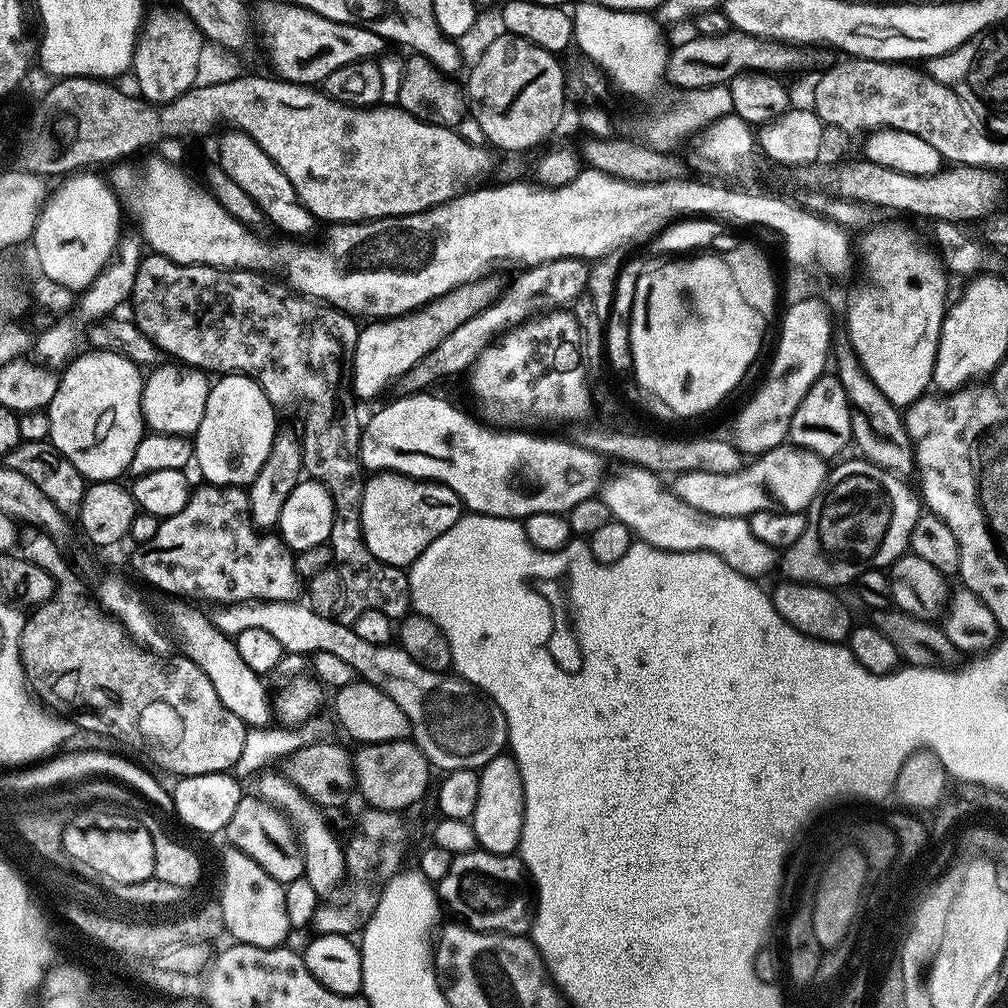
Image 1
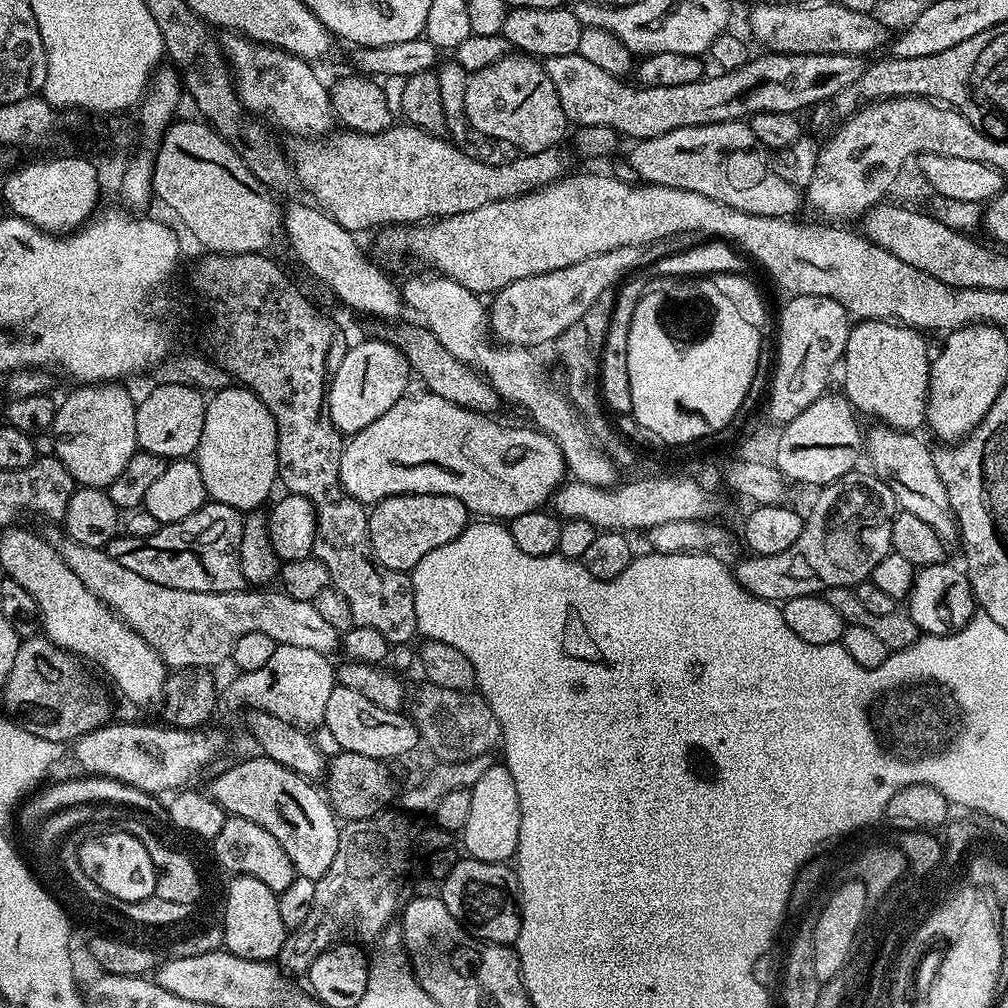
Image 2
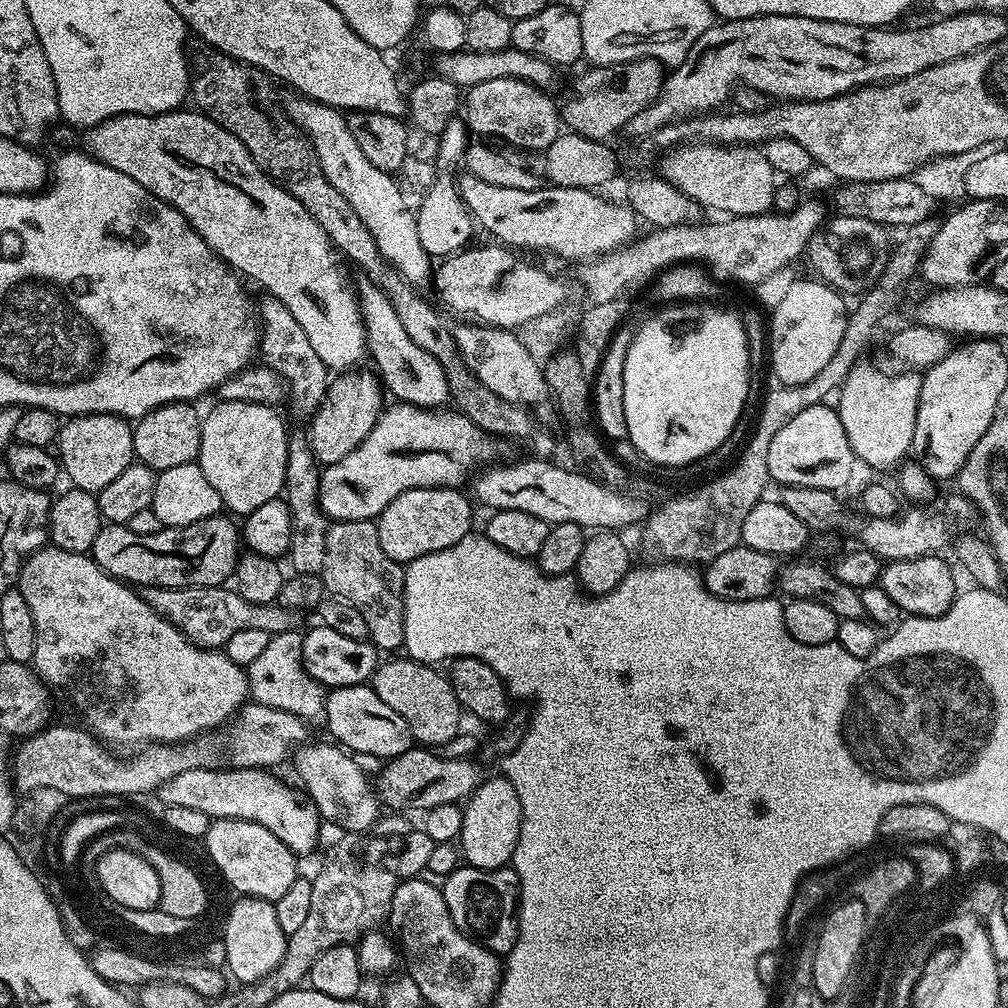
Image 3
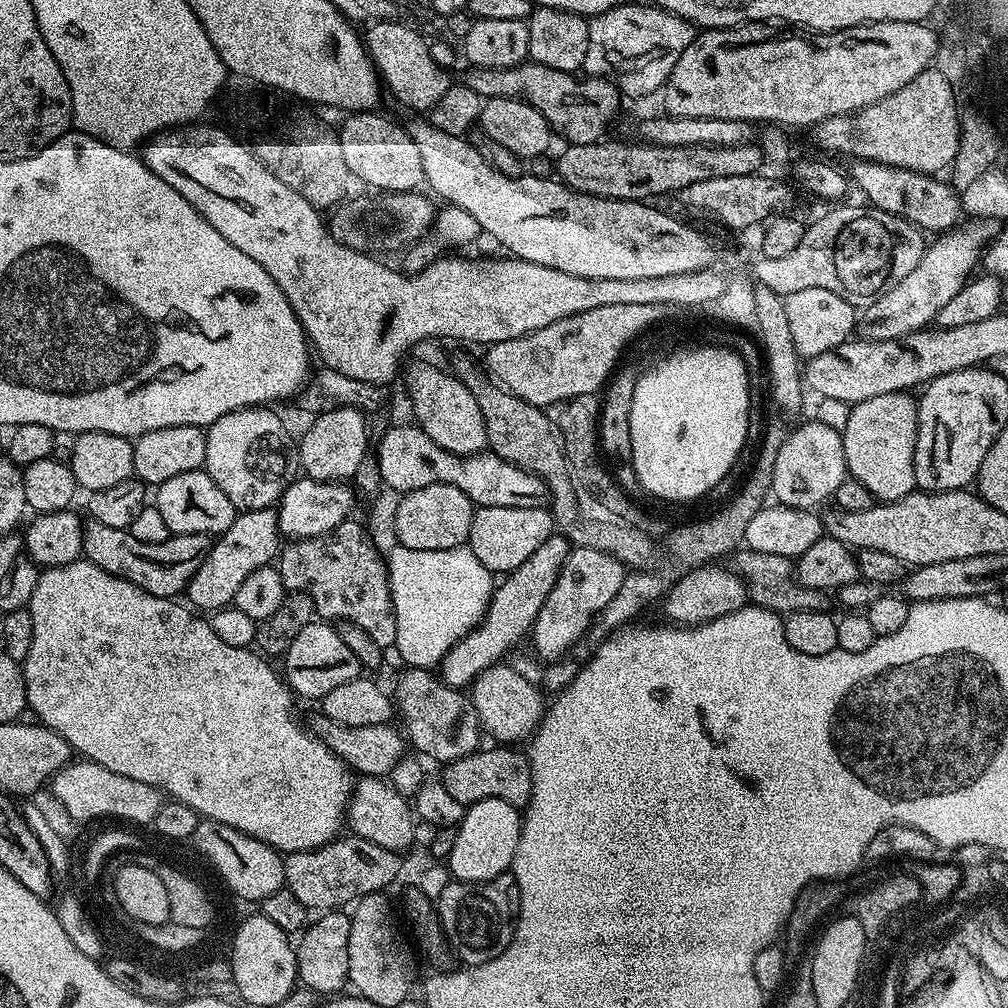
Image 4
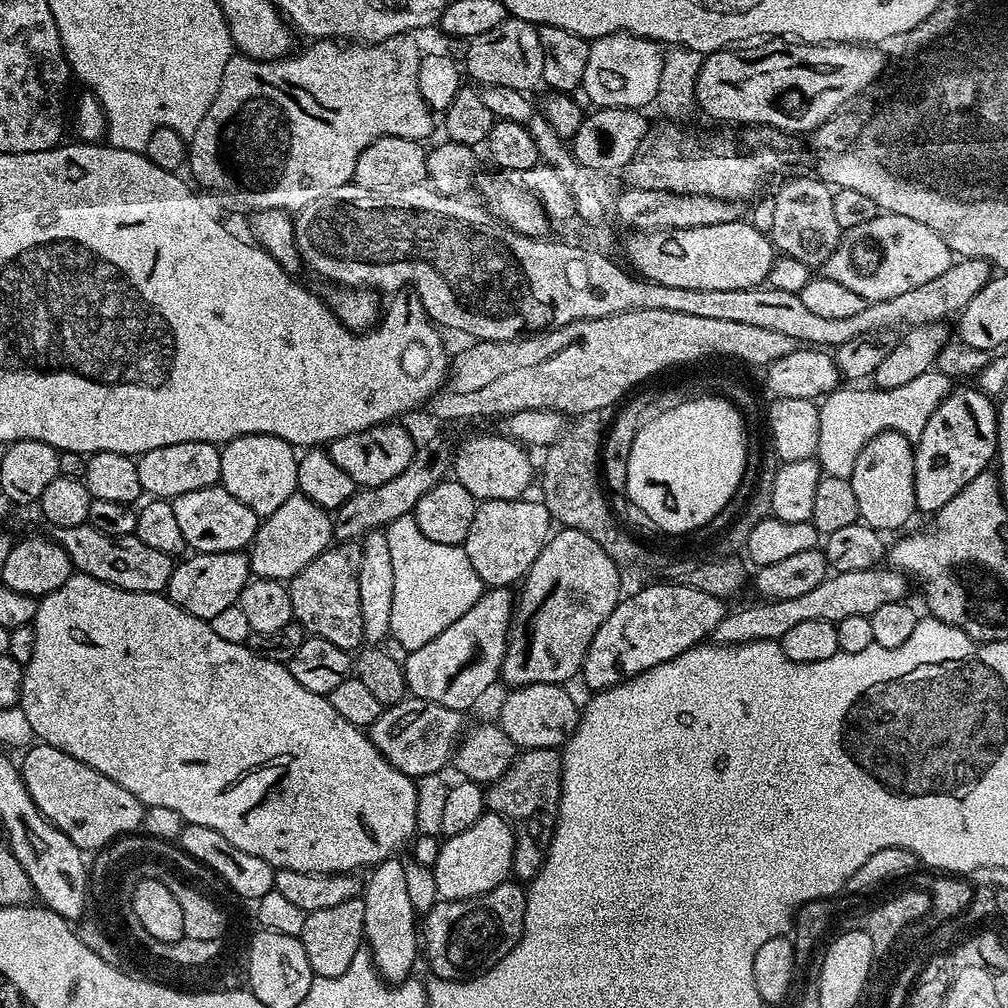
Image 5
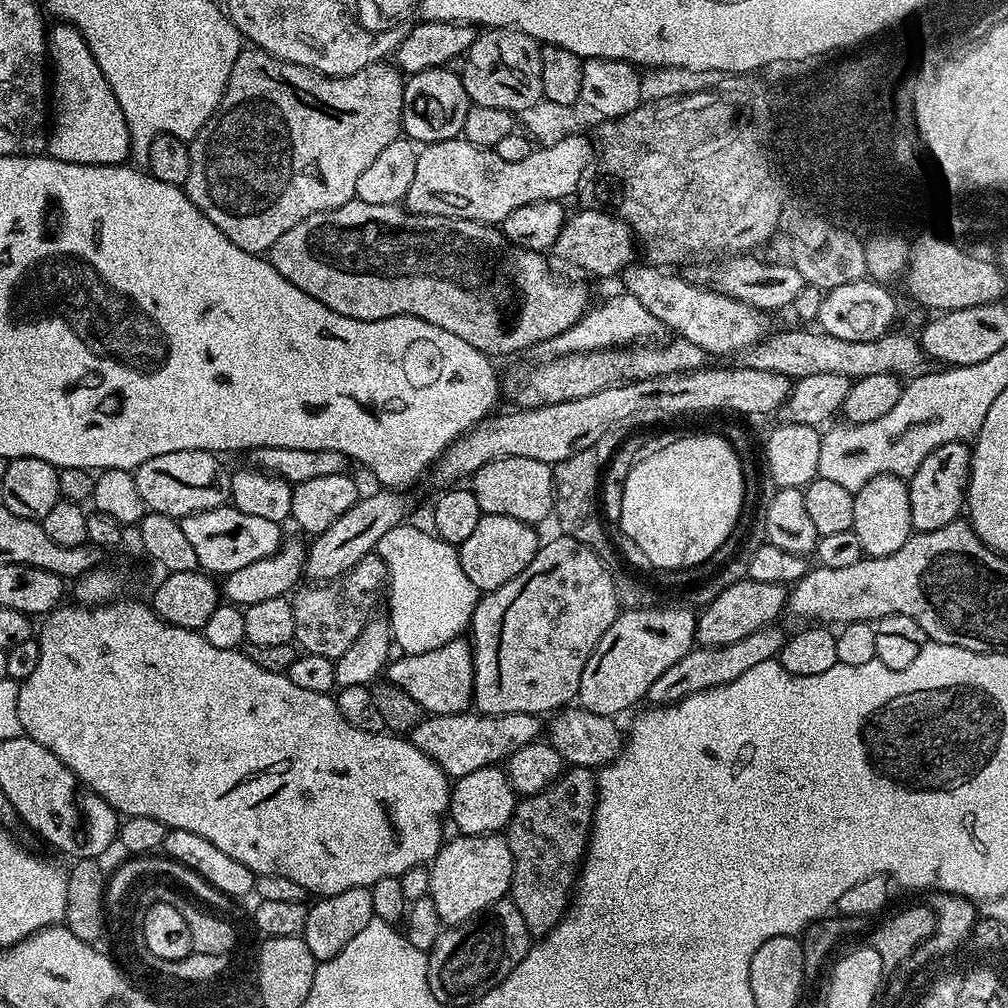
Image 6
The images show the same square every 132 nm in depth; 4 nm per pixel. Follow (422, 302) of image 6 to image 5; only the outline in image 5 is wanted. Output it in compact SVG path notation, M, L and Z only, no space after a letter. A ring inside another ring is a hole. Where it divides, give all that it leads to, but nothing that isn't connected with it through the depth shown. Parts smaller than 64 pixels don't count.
M354 182L338 186L338 190L322 194L322 198L295 213L296 248L306 268L308 264L310 271L317 272L324 280L333 280L331 283L336 286L366 288L380 294L395 294L411 286L433 324L444 330L453 328L456 332L465 332L473 341L514 340L527 332L547 332L570 322L606 318L630 310L674 310L701 318L744 322L776 330L804 346L835 350L842 342L871 337L871 332L880 332L895 324L915 326L947 321L947 316L955 317L963 312L970 298L974 298L994 275L993 265L988 261L960 258L948 267L946 274L938 274L938 278L930 278L930 282L914 286L914 290L906 290L906 294L865 303L861 312L850 318L822 318L807 309L800 293L788 293L771 286L736 290L682 290L682 286L662 286L639 278L631 271L623 272L610 257L592 248L516 232L497 220L487 207L479 208L464 199L468 198L442 194L427 183L402 186L398 190L366 190Z

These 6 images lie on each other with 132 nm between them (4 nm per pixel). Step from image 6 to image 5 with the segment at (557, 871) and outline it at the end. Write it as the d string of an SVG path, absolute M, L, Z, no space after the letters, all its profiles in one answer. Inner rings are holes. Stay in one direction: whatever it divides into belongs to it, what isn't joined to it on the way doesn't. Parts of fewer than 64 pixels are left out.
M526 748L512 761L512 765L493 784L486 788L486 808L497 812L512 827L516 835L511 875L520 882L530 882L538 874L552 831L556 829L556 815L560 805L562 782L561 753L554 748Z

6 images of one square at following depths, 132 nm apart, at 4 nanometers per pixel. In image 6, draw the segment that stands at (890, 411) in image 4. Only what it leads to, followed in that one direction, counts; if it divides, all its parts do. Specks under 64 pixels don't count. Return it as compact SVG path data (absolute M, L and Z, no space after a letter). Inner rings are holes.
M889 472L870 478L866 486L854 494L852 532L858 534L858 542L862 542L865 557L885 556L894 554L894 550L900 550L914 534L907 483Z

